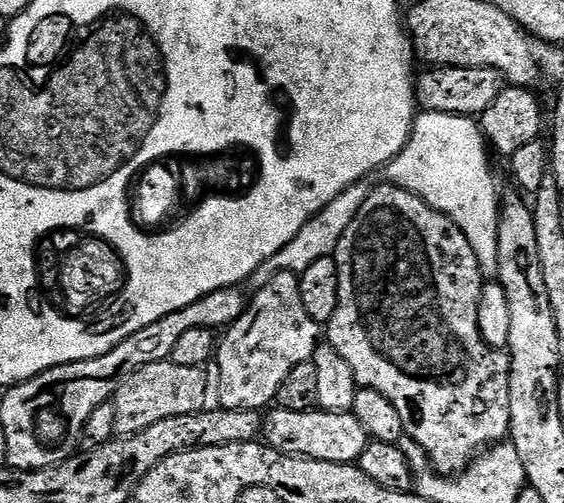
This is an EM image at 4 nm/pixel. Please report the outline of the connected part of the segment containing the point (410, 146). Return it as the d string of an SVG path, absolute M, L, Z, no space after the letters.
M423 111L416 114L415 124L411 130L409 141L397 157L387 162L382 168L388 184L403 187L412 191L417 197L424 199L433 209L447 215L458 225L461 233L473 245L473 253L477 253L479 267L484 276L495 277L499 273L499 217L501 214L501 191L495 188L495 175L491 172L491 159L487 156L489 144L474 118L453 113L433 113Z

